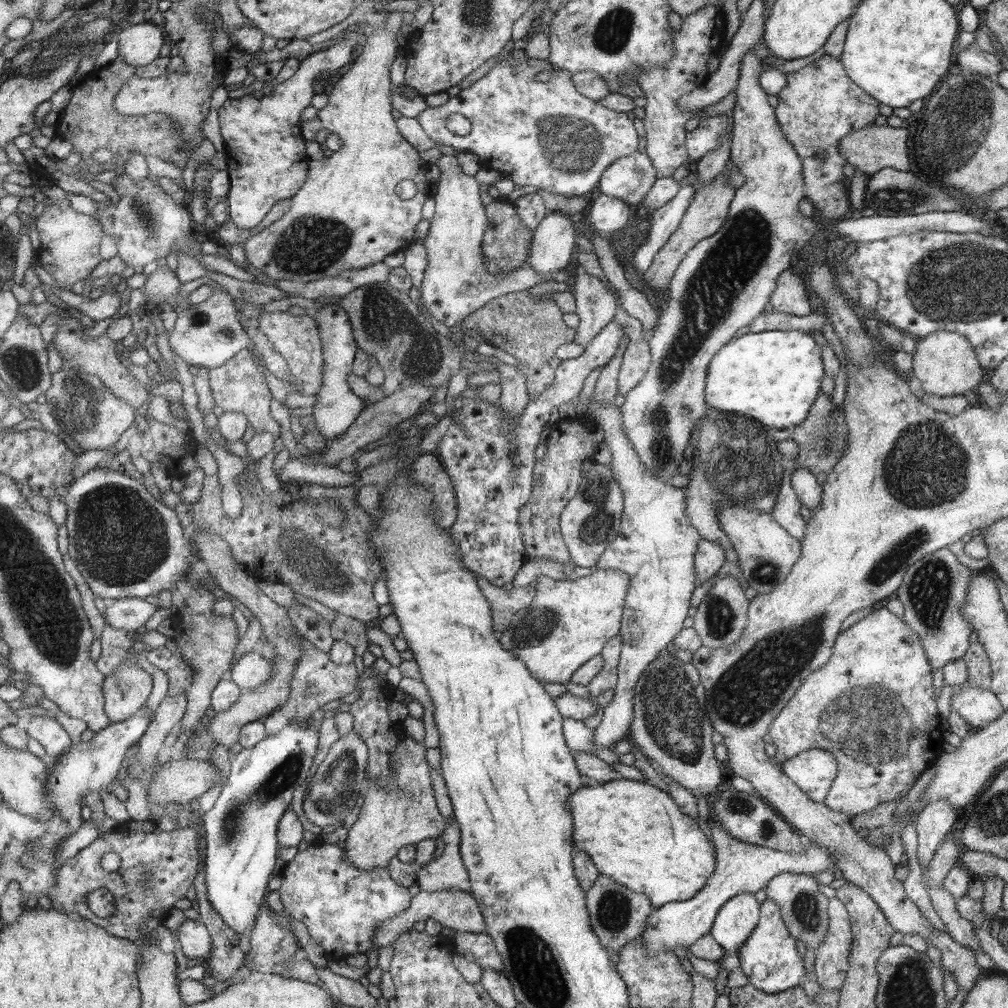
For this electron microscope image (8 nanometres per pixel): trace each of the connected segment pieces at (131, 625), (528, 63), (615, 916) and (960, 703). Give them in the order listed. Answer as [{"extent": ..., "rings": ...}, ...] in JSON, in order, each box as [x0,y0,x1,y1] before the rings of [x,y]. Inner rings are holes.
[{"extent":[103,598,159,633],"rings":[[[143,598],[114,599],[108,603],[103,616],[105,622],[113,628],[129,633],[142,631],[156,610],[159,610],[159,606]]]},{"extent":[416,57,638,196],"rings":[[[535,57],[512,61],[504,59],[473,85],[462,89],[457,96],[450,97],[444,106],[426,108],[416,119],[434,142],[453,146],[458,151],[475,153],[482,167],[498,170],[515,184],[537,186],[564,196],[584,196],[596,188],[603,178],[603,172],[612,163],[638,150],[638,134],[626,113],[616,112],[600,105],[598,101],[584,97],[575,87],[572,76],[567,69],[556,68],[548,60],[542,61]],[[542,71],[548,71],[551,79],[539,81],[535,76]],[[460,113],[471,122],[470,132],[466,136],[454,134],[446,128],[446,116]]]},{"extent":[586,876,655,953],"rings":[[[600,876],[600,880],[596,880],[594,886],[596,888],[586,890],[587,908],[591,912],[592,927],[608,952],[620,953],[629,940],[641,936],[648,922],[648,916],[654,912],[655,908],[645,894],[634,892],[620,884],[614,884],[606,876]]]},{"extent":[951,687,1005,729],"rings":[[[955,687],[951,701],[951,712],[956,711],[979,729],[986,728],[1005,711],[999,698],[990,689]]]}]

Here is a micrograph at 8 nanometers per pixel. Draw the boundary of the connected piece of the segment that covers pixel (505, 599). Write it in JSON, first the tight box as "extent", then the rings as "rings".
{"extent":[475,575,536,631],"rings":[[[478,575],[475,576],[478,578],[484,596],[491,601],[497,631],[506,630],[510,626],[514,615],[534,600],[536,594],[534,584],[526,587],[496,587],[488,580],[482,579]]]}

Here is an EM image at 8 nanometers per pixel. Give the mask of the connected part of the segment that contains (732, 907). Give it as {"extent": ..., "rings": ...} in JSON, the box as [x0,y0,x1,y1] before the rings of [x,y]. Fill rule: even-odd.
{"extent":[710,893,761,950],"rings":[[[754,893],[733,896],[720,908],[710,934],[725,950],[739,950],[759,926],[761,911]]]}

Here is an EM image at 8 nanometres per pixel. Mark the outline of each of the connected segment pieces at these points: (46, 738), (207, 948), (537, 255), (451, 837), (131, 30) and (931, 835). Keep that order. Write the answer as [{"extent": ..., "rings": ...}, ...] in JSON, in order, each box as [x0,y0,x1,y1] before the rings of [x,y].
[{"extent":[29,716,72,764],"rings":[[[32,716],[29,730],[40,744],[44,745],[47,755],[50,757],[48,764],[52,764],[60,755],[68,752],[72,744],[68,732],[56,721],[48,716]]]},{"extent":[178,920,212,958],"rings":[[[184,920],[178,928],[180,948],[188,958],[207,958],[212,952],[212,940],[207,926],[196,920]]]},{"extent":[527,210,579,282],"rings":[[[548,210],[532,235],[530,258],[527,263],[541,276],[543,282],[572,264],[572,253],[577,243],[574,232],[579,227],[578,217]]]},{"extent":[418,819,471,892],"rings":[[[448,819],[446,830],[440,838],[445,843],[445,849],[439,859],[428,863],[423,868],[418,869],[418,884],[421,890],[426,892],[440,892],[445,888],[455,888],[455,890],[463,890],[464,892],[471,892],[471,873],[467,871],[467,865],[464,864],[462,845],[462,833],[459,822],[456,819]]]},{"extent":[119,21,166,66],"rings":[[[148,21],[134,23],[119,34],[119,56],[130,66],[146,66],[158,58],[164,42],[166,32],[162,32],[162,26]]]},{"extent":[916,799,958,874],"rings":[[[938,799],[938,802],[928,804],[928,808],[922,814],[918,814],[916,824],[918,859],[922,865],[923,874],[927,871],[930,859],[934,858],[940,844],[956,826],[958,811],[948,800]]]}]

